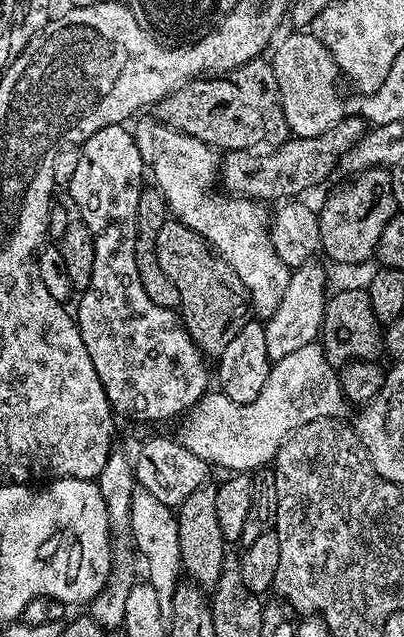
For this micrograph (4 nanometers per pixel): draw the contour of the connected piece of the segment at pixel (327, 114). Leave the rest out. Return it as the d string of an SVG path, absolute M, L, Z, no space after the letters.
M293 32L281 43L276 43L271 54L275 84L279 84L279 96L283 116L289 125L289 133L294 138L323 136L341 119L346 117L347 110L341 103L341 90L337 87L339 71L331 52L311 32Z

